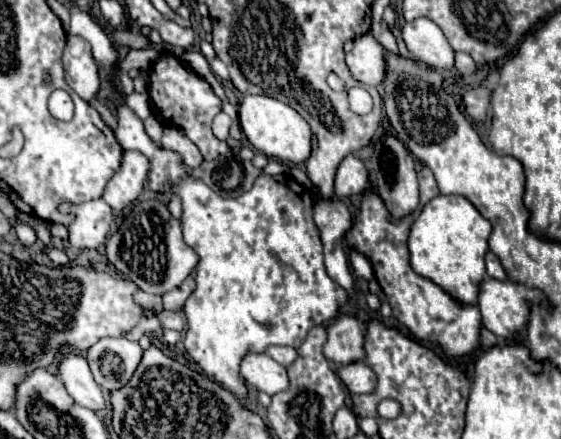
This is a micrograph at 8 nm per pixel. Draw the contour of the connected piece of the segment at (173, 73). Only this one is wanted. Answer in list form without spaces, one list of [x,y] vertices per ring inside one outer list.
[[[160,54],[150,70],[150,100],[156,106],[154,112],[168,124],[182,128],[184,134],[198,146],[204,160],[214,160],[214,156],[226,154],[230,148],[226,142],[212,134],[212,118],[222,110],[220,98],[212,92],[210,84],[202,80],[194,70],[186,68],[176,56]]]

